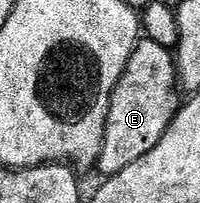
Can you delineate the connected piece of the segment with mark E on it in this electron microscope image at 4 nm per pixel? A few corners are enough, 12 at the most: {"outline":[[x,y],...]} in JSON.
{"outline":[[141,38],[108,101],[95,170],[117,175],[182,106],[173,52]]}

